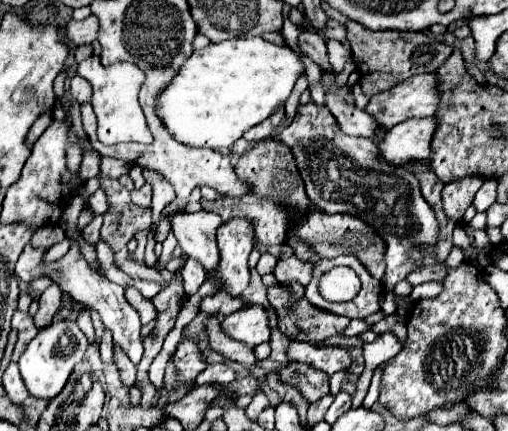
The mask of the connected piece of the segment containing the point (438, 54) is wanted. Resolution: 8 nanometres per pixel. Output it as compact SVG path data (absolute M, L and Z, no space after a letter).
M347 21L347 37L357 57L363 95L371 97L417 75L437 71L451 55L451 47L439 43L425 31L369 31L357 21Z

